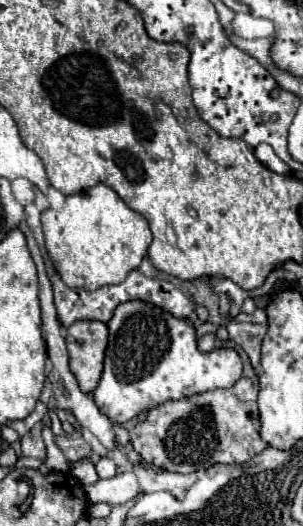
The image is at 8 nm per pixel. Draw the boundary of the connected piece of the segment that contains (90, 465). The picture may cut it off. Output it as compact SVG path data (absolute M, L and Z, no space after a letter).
M78 460L70 466L70 472L82 482L82 484L94 484L98 482L98 474L96 474L96 468L94 468L94 462L92 460Z

